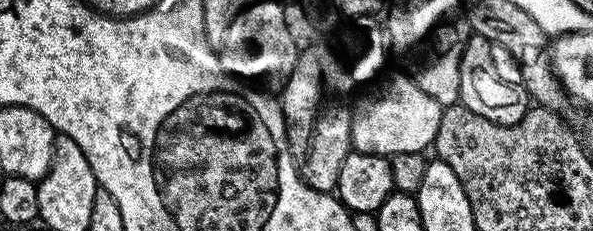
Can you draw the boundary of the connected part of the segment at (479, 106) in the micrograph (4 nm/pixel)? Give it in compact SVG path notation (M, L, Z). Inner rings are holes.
M469 36L460 60L460 99L474 115L490 119L499 125L513 125L524 118L530 108L530 98L520 66L506 47L496 44L490 37Z

